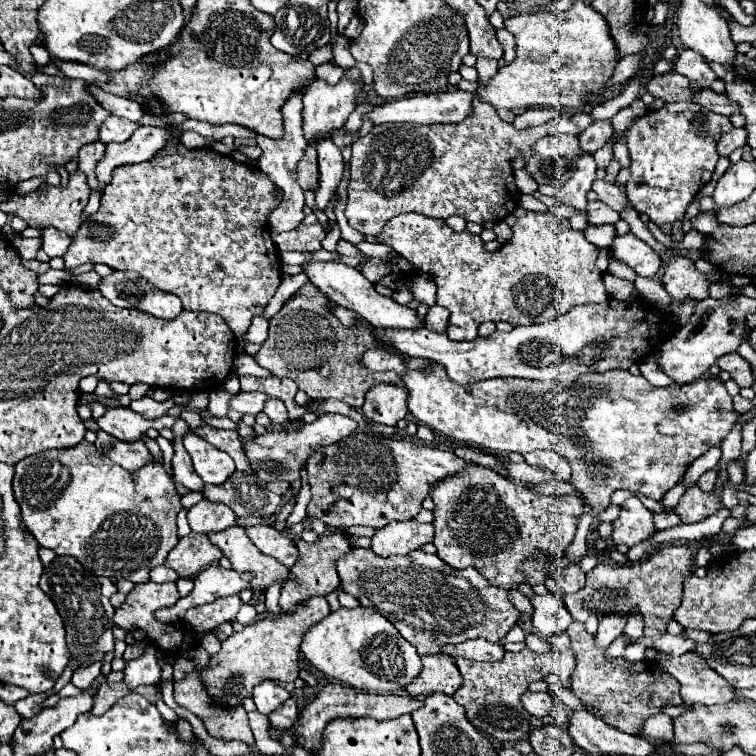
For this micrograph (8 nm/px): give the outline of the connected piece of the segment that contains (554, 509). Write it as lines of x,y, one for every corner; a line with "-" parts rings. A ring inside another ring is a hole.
468,463
460,475
450,475
432,487
430,493
434,501
434,545
438,557
454,569
474,567
482,573
492,585
502,589
512,589
512,585
524,581
522,565
528,559
536,559
534,551
544,551
550,557
562,557
568,545
576,535
576,523
584,513
584,501
578,495
536,495
526,487
512,485
508,479
498,475
492,469
486,469
478,463

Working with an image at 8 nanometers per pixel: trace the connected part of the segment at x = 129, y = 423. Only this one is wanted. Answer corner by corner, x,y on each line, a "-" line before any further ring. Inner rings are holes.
108,407
106,413
98,419
98,427
102,431
108,431
110,435
114,435
116,439
134,441
134,439
140,439
140,435
146,433
146,429
150,429
150,427
154,427
158,431
164,427
172,427
176,419
180,419
180,415
176,415
176,417
164,415
160,419
148,421
142,415
134,413
130,407

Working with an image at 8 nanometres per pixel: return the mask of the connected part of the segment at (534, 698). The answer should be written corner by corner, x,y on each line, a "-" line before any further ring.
526,691
522,695
522,705
524,709
534,715
534,717
542,717
542,693
532,693
532,691

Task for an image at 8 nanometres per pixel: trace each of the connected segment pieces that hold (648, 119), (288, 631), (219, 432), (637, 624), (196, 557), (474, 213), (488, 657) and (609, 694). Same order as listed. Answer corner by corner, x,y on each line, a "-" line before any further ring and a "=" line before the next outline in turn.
688,99
652,109
638,117
626,133
616,133
616,139
626,139
630,153
630,179
626,183
630,203
638,213
646,213
652,223
672,225
670,239
676,243
686,235
682,231
682,221
688,203
712,179
720,157
716,155
716,143
720,135
730,129
732,123
728,117
716,115
=
312,597
308,603
300,603
292,615
288,611
280,611
278,615
264,617
252,625
246,625
240,633
232,633
224,643
218,655
210,657
208,669
202,673
202,681
208,687
208,695
216,699
220,705
234,707
242,703
244,697
252,695
252,689
264,679
278,681
294,681
298,677
300,665
300,637
312,625
322,621
330,613
330,605
326,597
=
204,425
200,429
194,429
194,433
204,437
214,447
220,447
222,451
226,451
234,459
238,471
254,475
252,465
248,463
248,457
244,455
244,441
242,441
242,437
236,431
224,431
224,429
214,429
210,425
=
636,613
636,615
630,615
628,617
628,623
626,623
626,629
624,629
624,635
628,637
628,643
634,643
642,637
642,629
644,629
644,623
642,623
642,617
=
190,533
182,537
178,545
168,553
164,565
174,569
180,577
194,577
208,565
216,563
220,557
220,549
214,547
206,535
=
478,93
472,101
472,113
462,123
452,125
412,125
412,123
382,123
374,125
366,137
360,137
352,145
352,173
348,183
348,205
346,219
348,223
364,235
376,237
388,219
398,213
418,211
428,217
448,219
450,215
460,215
466,221
484,225
488,221
498,223
506,219
516,207
520,199
520,191
514,181
512,159
522,155
528,159
532,155
532,143
550,133
572,133
578,135
580,129
562,115
530,129
516,129
512,123
502,121
496,115
496,109
484,103
=
486,639
464,641
460,645
446,645
444,651
450,657
466,657
472,661
498,661
504,657
504,647
500,643
490,643
=
574,621
566,633
576,653
576,667
570,675
572,691
578,699
596,707
602,713
602,719
610,725
624,729
626,733
640,735
646,717
660,713
664,705
682,705
680,683
676,683
672,675
662,671
656,661
628,663
622,657
606,659
604,651
594,647
594,635
590,635
580,621

